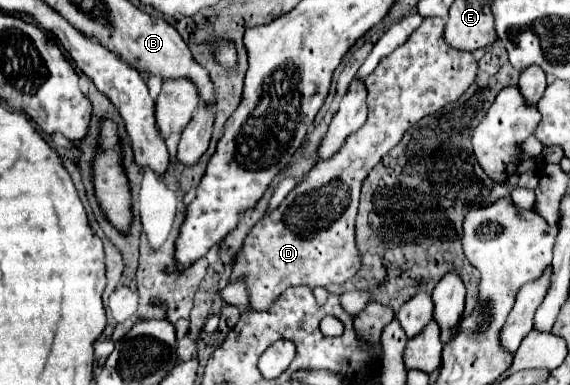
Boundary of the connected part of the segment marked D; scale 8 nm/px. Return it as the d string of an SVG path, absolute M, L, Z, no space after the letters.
M427 17L401 47L379 61L375 71L365 79L369 107L365 125L355 135L349 135L339 155L317 161L283 203L253 225L241 251L235 255L229 277L229 283L237 279L245 281L253 309L267 309L287 287L307 285L315 289L319 285L341 285L361 269L361 251L355 243L355 217L361 185L371 167L401 141L411 125L457 101L475 81L475 57L469 51L447 45L443 41L443 27L443 19Z

